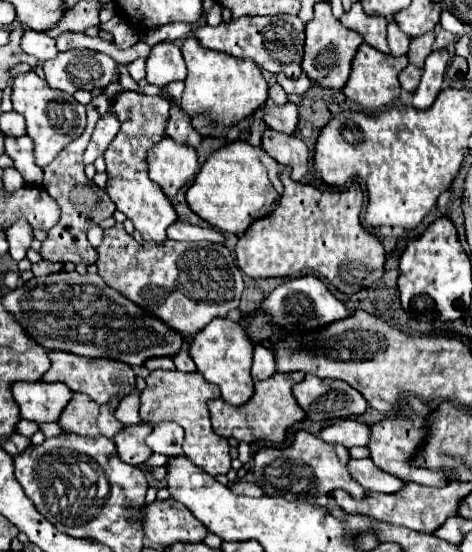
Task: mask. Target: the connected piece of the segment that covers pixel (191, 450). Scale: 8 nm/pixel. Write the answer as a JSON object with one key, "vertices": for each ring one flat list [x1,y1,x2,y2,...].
{"vertices":[[152,370,146,378,146,388,140,394,140,418,142,422,156,424,172,420,180,424,186,432,184,438,184,456,196,466,204,468,208,474,226,474,230,470,228,440,218,436,210,426,210,416,206,400,218,398,218,386,204,380,200,372,180,372,180,370]]}

